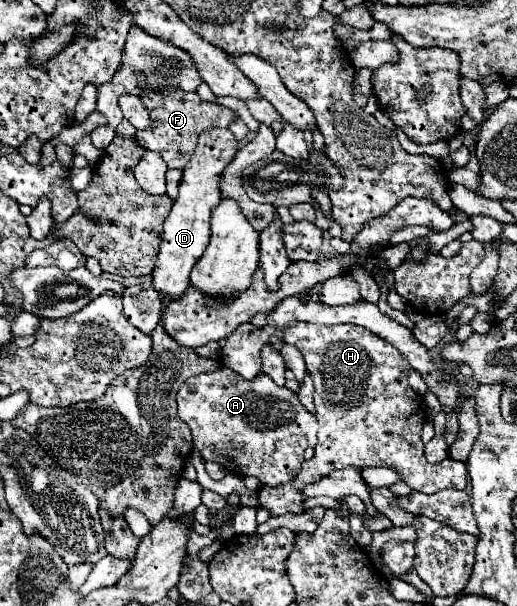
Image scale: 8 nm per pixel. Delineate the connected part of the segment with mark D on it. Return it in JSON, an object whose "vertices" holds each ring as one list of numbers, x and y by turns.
{"vertices":[[210,129,198,137,198,147,190,163,184,167,180,195,164,221,160,253,152,269,152,285,160,293,160,299,178,301,190,287,190,271,210,241,210,215,212,209,220,203,220,173,234,159,236,151,238,143,234,141,230,129]]}

